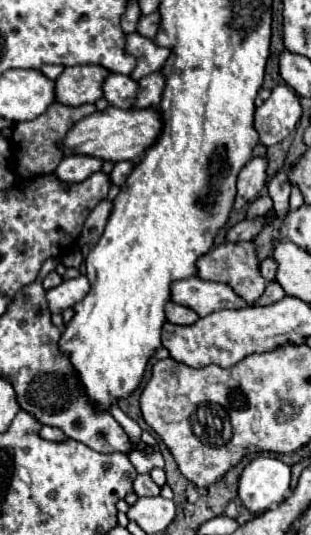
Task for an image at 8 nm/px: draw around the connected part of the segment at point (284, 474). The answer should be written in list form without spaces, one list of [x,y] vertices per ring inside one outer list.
[[[254,458],[240,476],[238,498],[254,514],[262,514],[272,506],[278,506],[290,494],[290,466],[270,458]]]

